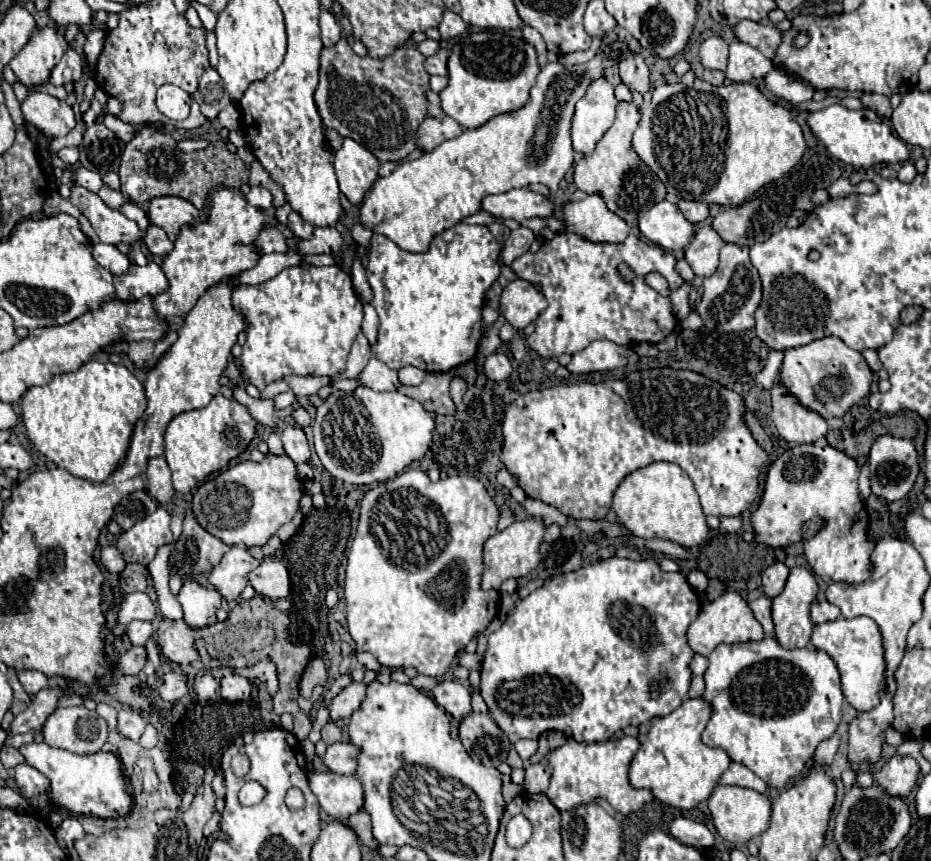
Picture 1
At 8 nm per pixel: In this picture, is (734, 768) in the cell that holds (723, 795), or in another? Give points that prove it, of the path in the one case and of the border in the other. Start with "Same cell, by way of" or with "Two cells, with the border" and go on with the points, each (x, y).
Two cells, with the border (719, 783), (721, 785), (734, 785), (741, 786), (742, 788), (752, 788), (752, 790), (757, 790), (761, 793), (768, 793)

